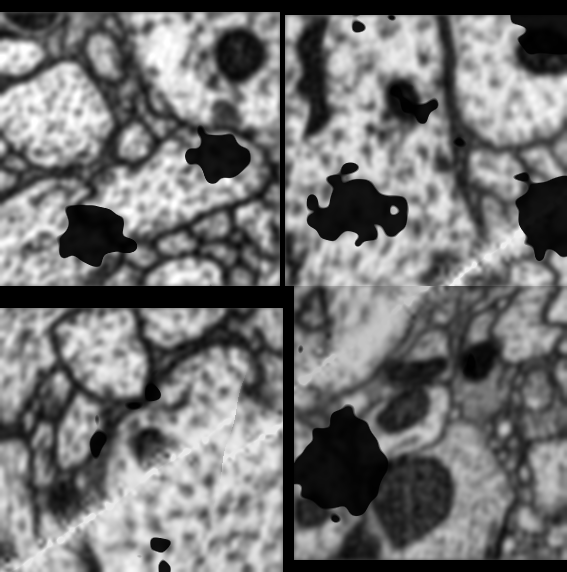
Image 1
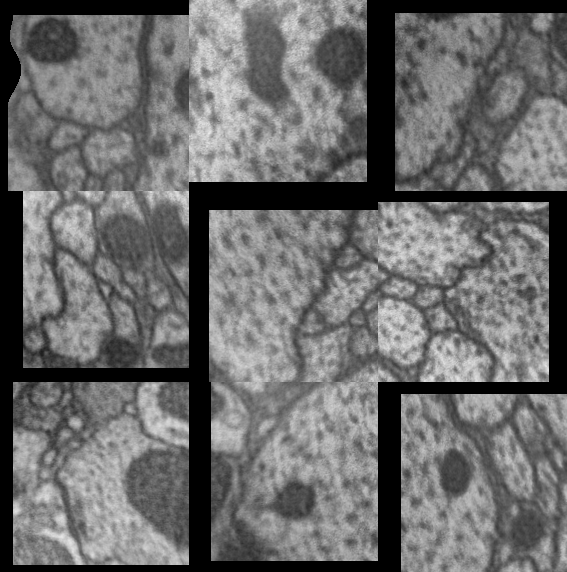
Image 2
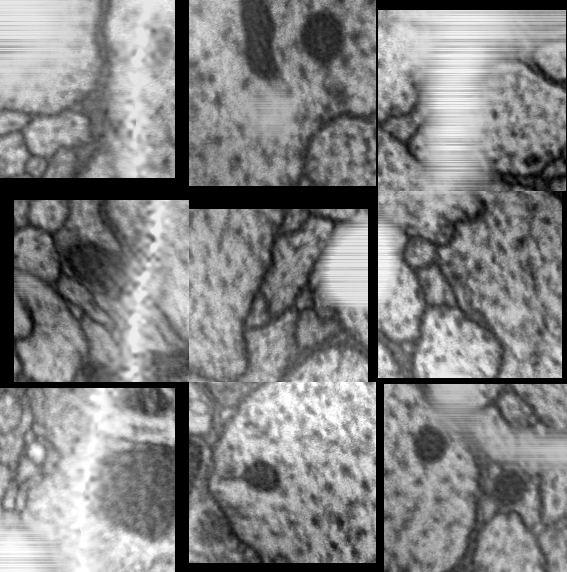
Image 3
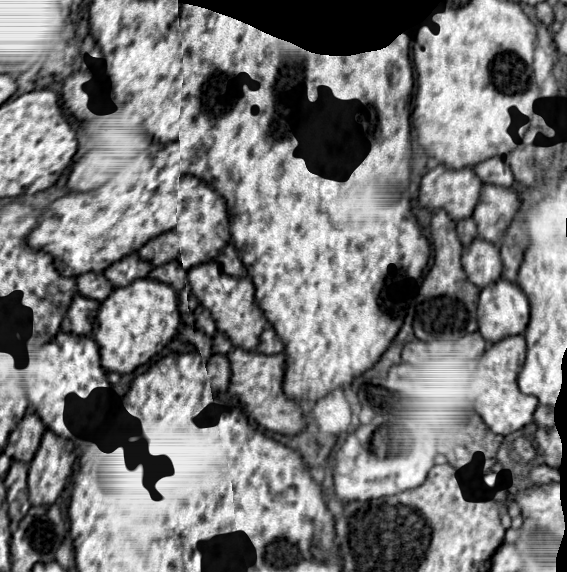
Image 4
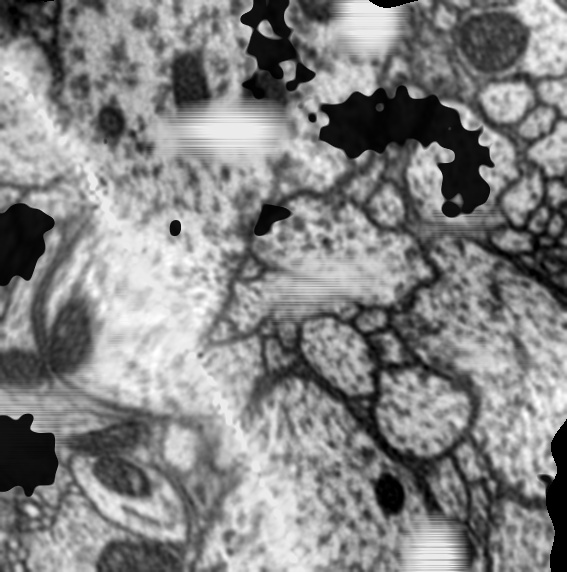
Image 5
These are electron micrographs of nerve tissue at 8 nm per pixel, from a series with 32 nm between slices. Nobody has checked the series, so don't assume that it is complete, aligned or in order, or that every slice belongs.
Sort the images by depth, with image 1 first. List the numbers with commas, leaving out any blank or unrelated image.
1, 2, 3, 4, 5

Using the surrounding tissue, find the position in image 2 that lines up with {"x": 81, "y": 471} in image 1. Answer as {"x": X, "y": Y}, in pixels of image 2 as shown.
{"x": 513, "y": 501}

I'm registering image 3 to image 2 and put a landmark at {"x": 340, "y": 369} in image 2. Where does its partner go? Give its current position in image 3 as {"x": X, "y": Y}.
{"x": 287, "y": 362}

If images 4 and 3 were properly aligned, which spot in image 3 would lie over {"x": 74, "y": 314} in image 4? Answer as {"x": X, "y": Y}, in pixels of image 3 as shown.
{"x": 439, "y": 285}

